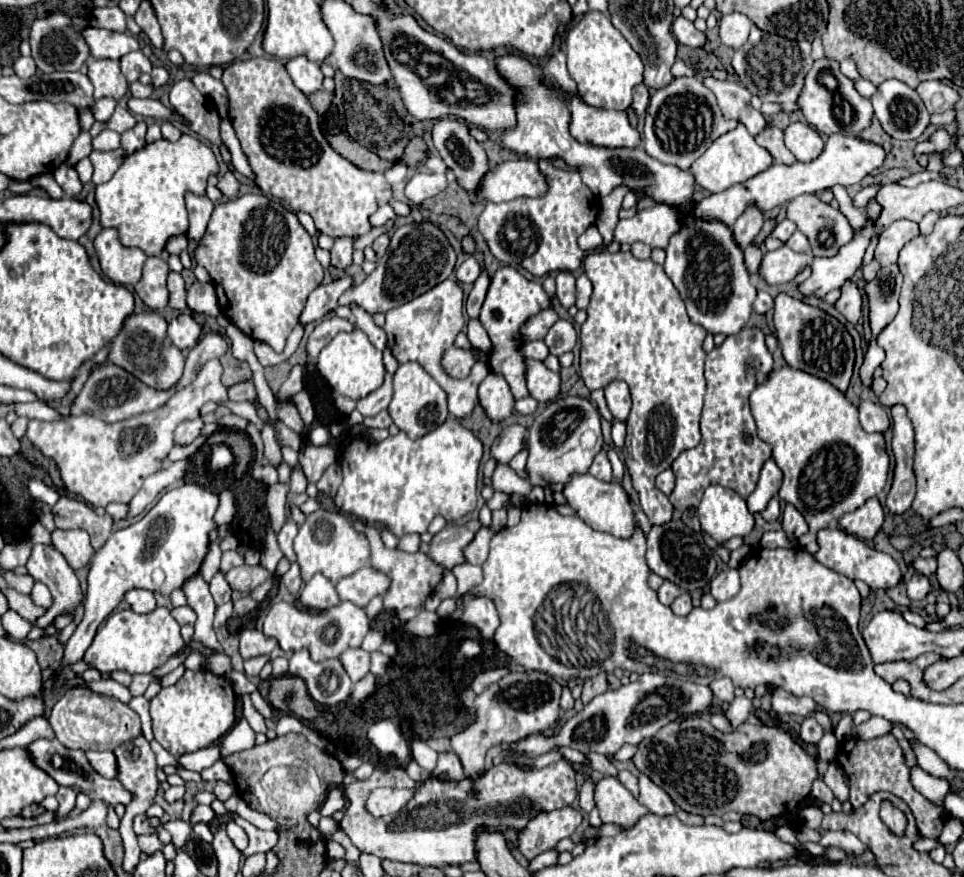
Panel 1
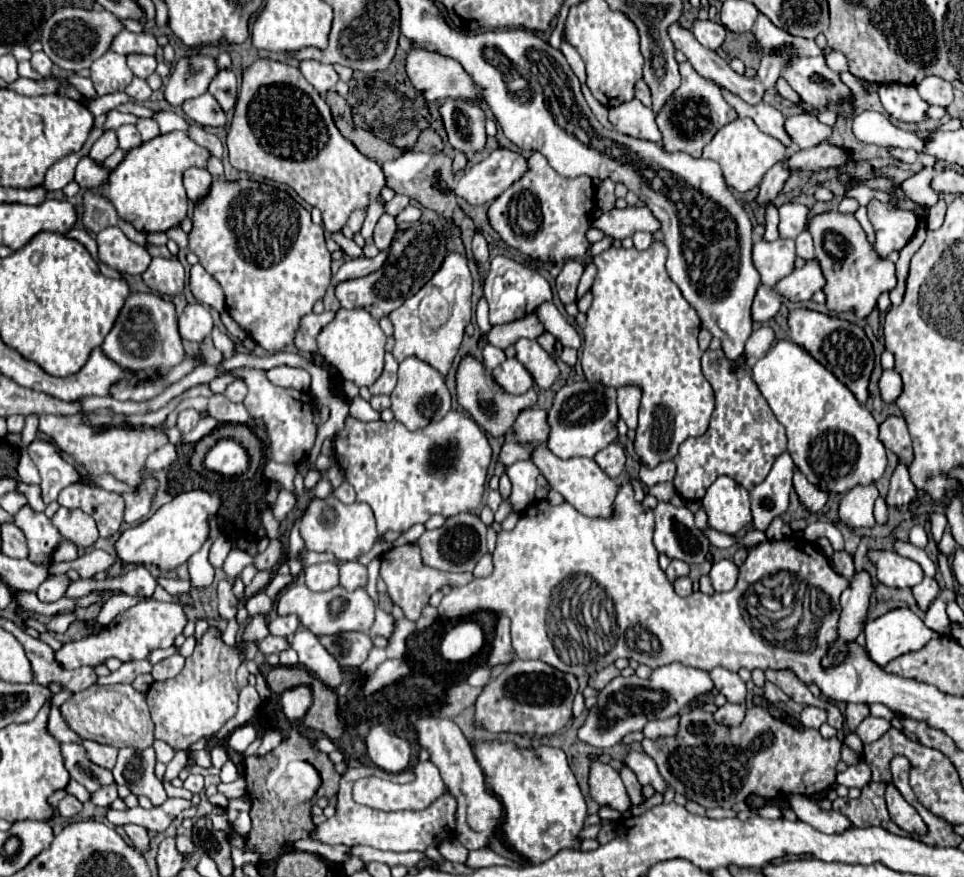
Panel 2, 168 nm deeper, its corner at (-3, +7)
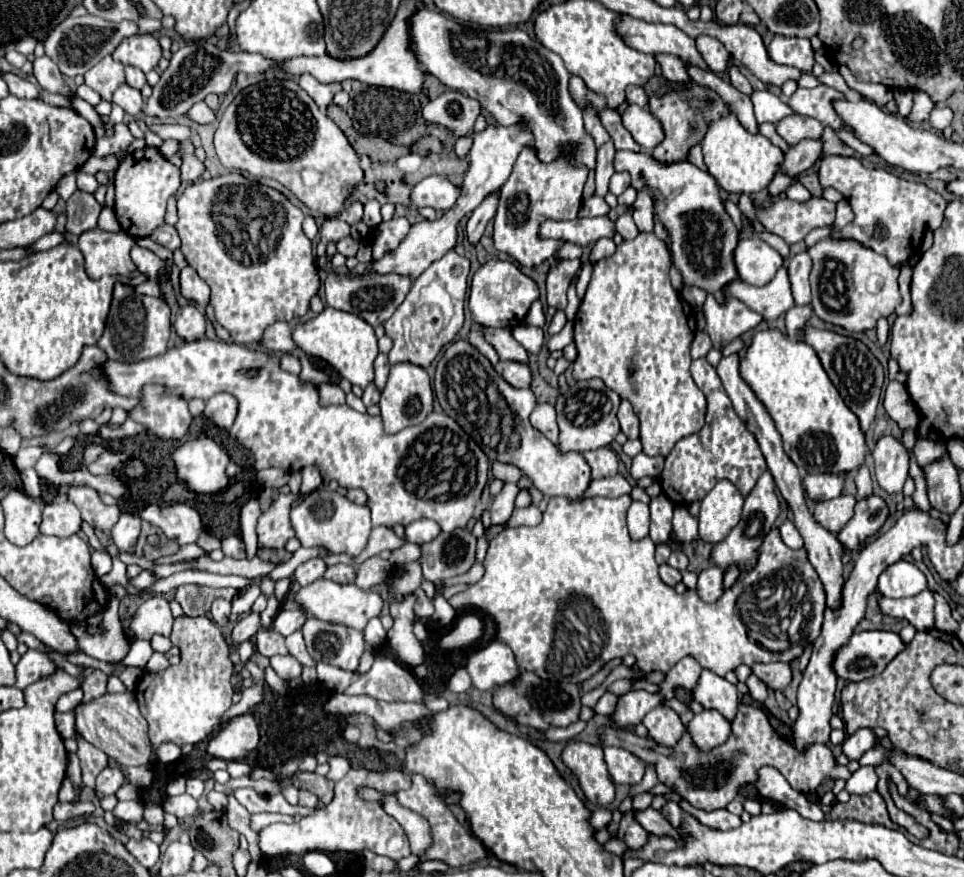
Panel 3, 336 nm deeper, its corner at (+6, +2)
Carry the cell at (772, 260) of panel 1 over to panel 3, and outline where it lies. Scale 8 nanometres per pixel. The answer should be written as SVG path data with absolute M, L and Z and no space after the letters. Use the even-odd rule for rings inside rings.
M758 236L740 240L734 250L734 264L738 276L754 286L764 286L774 278L776 270L782 266L782 256L770 248Z

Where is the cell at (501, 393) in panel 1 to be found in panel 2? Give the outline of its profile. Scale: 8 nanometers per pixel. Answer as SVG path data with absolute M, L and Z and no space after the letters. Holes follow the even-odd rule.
M507 359L503 365L495 367L491 371L491 375L493 375L495 383L505 393L511 393L511 395L521 395L533 387L533 377L517 359Z

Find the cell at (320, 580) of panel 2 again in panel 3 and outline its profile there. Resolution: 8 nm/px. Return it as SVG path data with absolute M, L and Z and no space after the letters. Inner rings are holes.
M310 558L308 562L300 564L294 572L294 580L300 584L300 586L308 586L310 582L322 578L322 574L326 572L326 562L322 558Z

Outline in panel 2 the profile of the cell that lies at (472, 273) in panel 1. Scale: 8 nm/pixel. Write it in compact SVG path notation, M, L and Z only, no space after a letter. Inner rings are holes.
M475 235L475 237L473 237L473 247L471 247L471 251L473 251L473 257L475 257L475 261L477 261L479 265L483 265L483 263L489 259L487 241L483 239L483 235Z

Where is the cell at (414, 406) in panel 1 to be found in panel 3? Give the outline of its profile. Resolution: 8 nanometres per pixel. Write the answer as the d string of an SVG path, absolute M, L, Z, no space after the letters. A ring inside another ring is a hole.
M410 362L394 364L390 368L390 376L380 398L380 410L382 410L386 434L396 434L408 426L420 424L432 412L432 400L434 400L434 392L430 386L430 378L422 366L414 366Z

